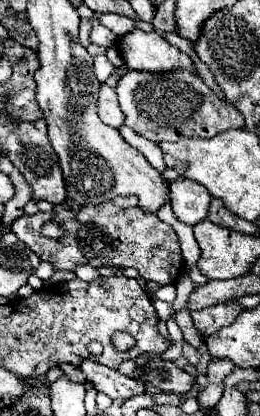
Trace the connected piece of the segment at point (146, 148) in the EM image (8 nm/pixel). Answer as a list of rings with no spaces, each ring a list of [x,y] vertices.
[[[121,125],[119,127],[119,133],[121,133],[121,137],[131,145],[131,147],[135,147],[137,151],[141,151],[143,155],[145,155],[145,159],[157,169],[157,171],[165,171],[167,169],[167,165],[165,165],[165,161],[163,161],[163,155],[161,155],[161,149],[157,147],[157,143],[153,143],[153,141],[149,141],[149,139],[143,139],[141,135],[137,135],[135,131],[131,131],[131,127],[127,127],[127,125]]]

